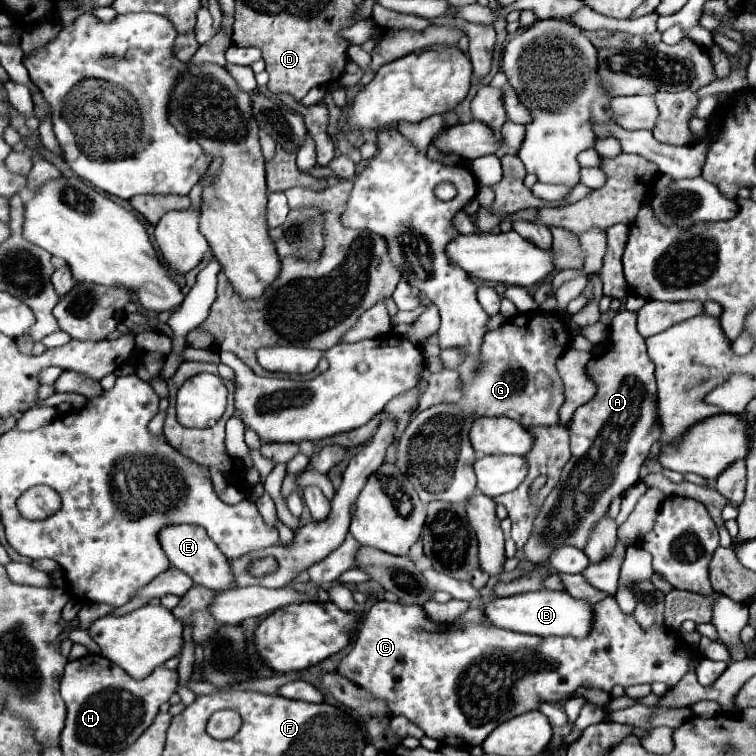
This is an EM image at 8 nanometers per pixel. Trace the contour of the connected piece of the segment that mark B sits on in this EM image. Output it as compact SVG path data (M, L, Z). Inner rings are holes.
M537 590L515 594L509 598L497 598L485 608L487 622L497 628L535 634L535 636L573 636L585 638L591 632L593 624L593 606L587 600L577 600L569 592L553 592L553 590Z

